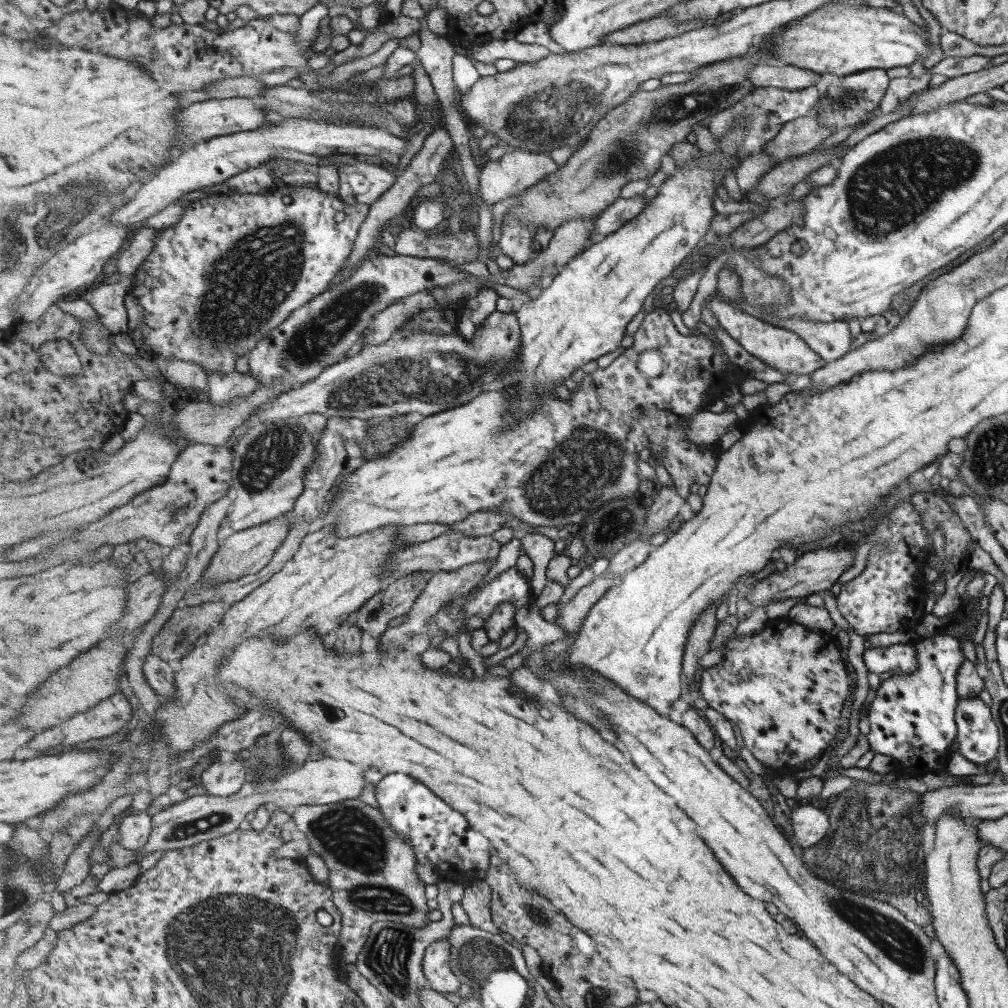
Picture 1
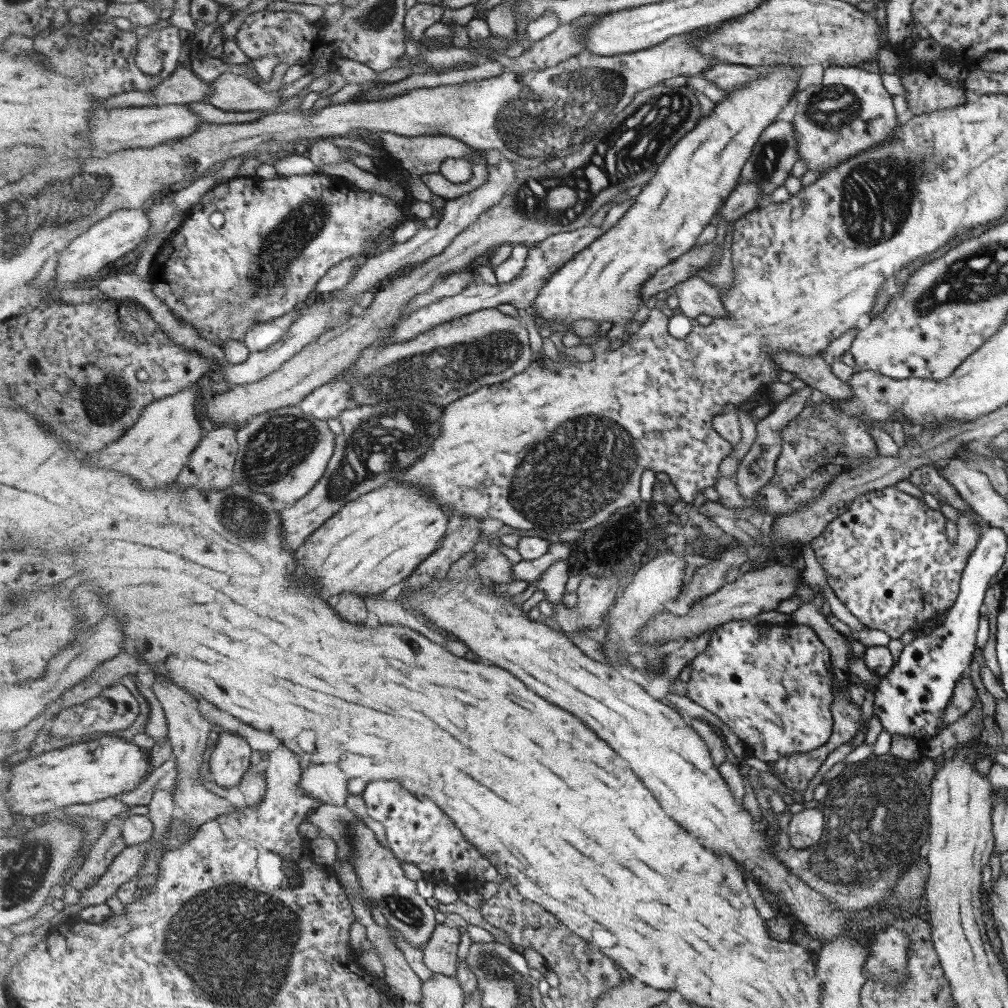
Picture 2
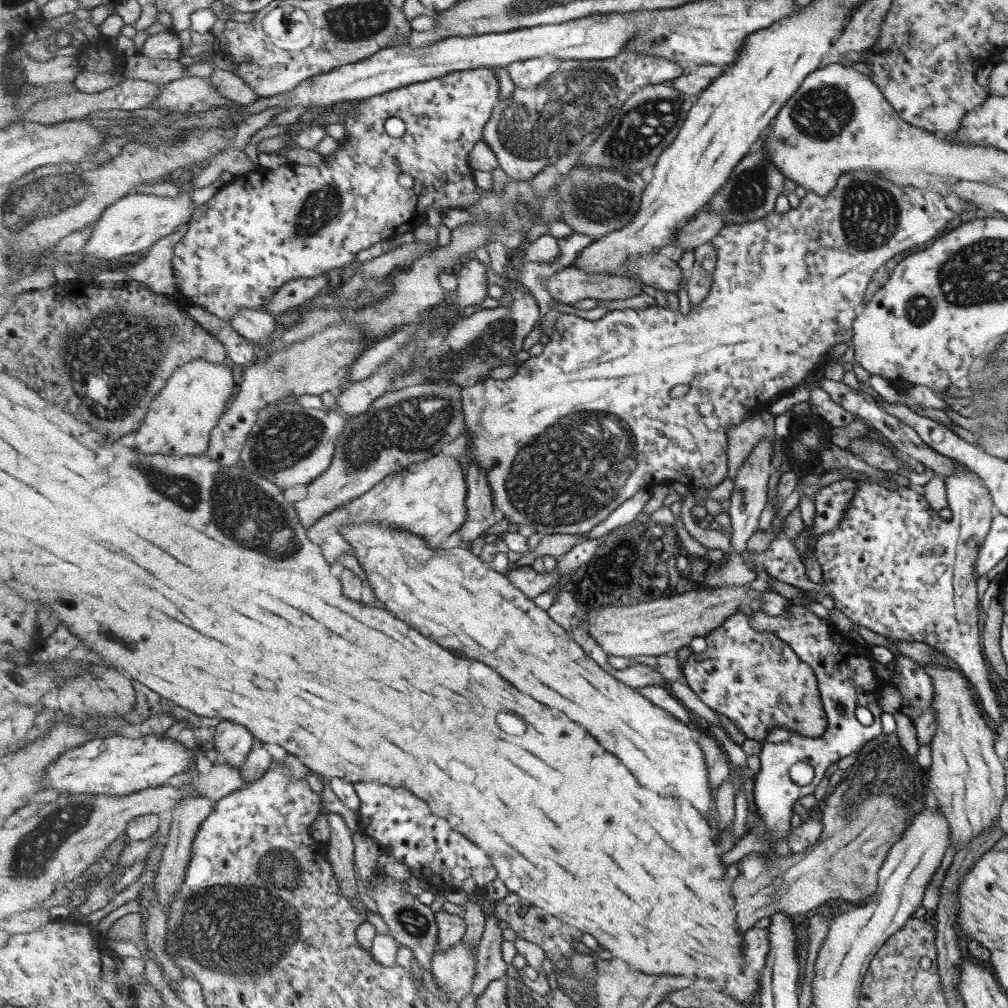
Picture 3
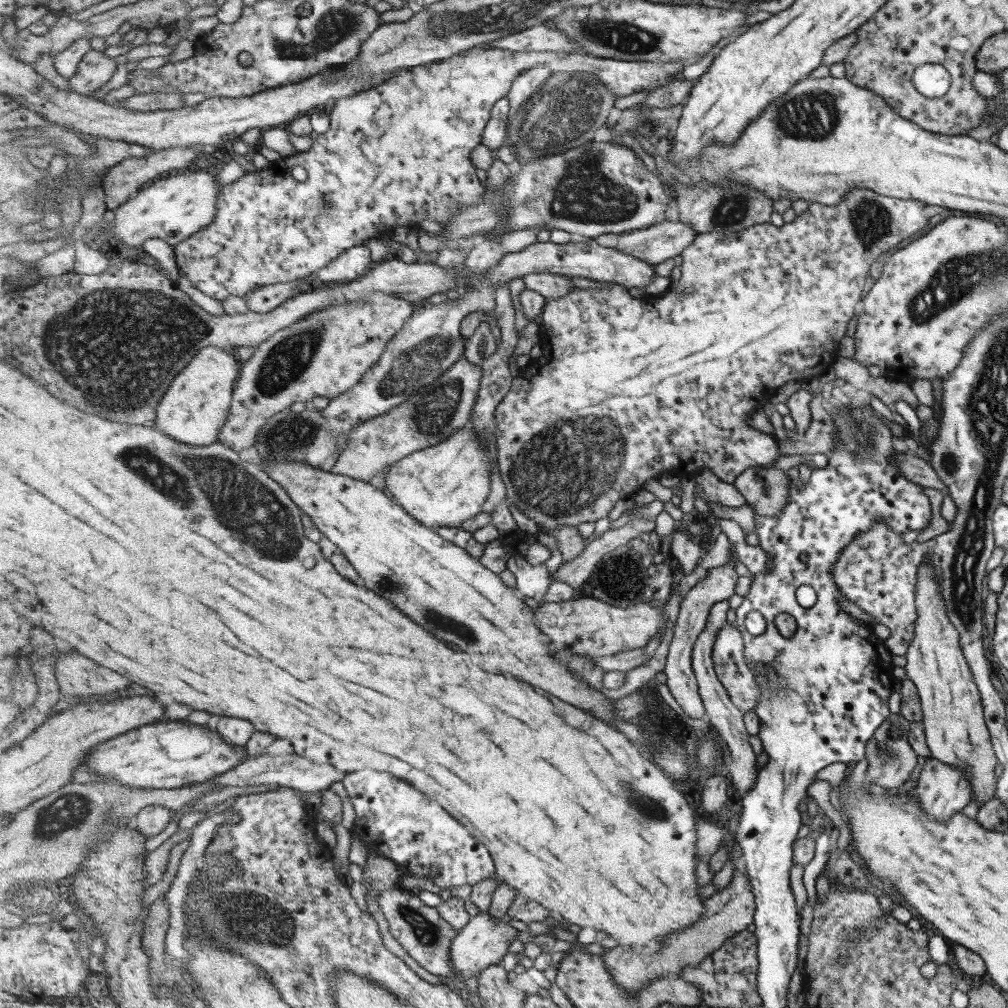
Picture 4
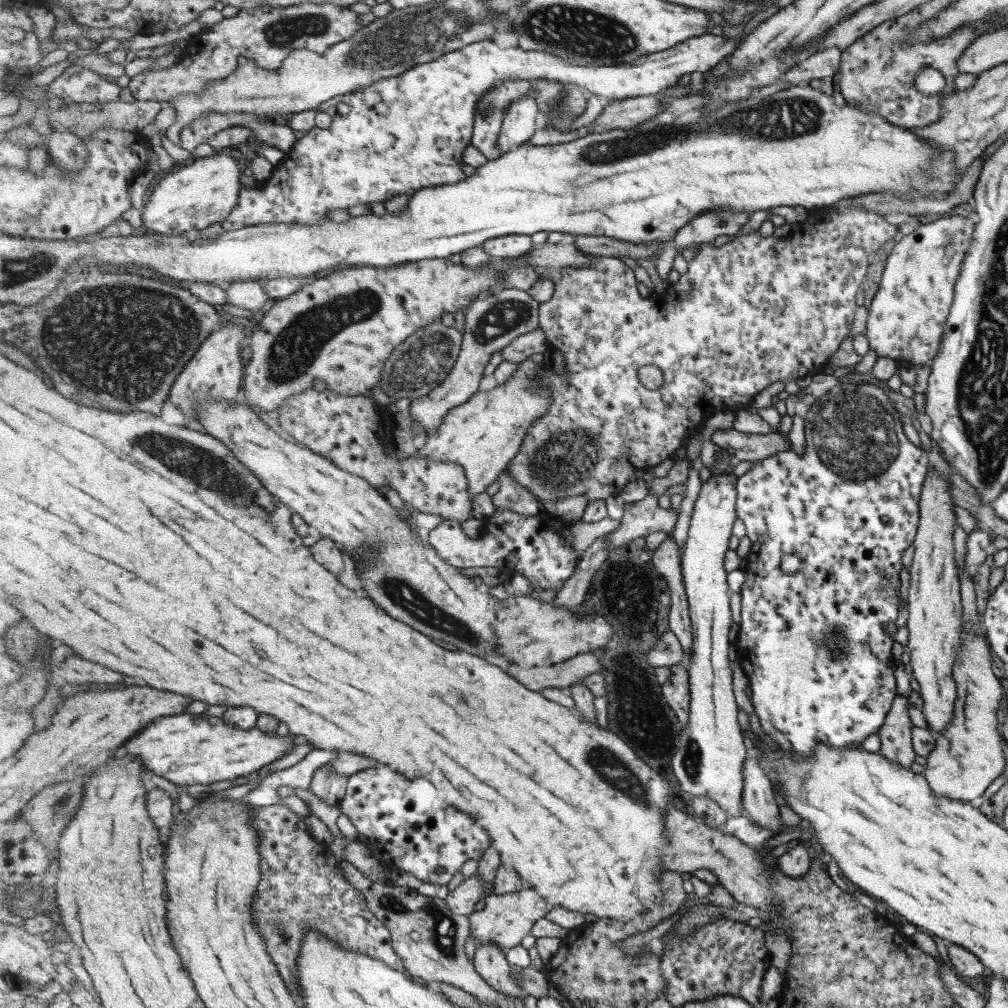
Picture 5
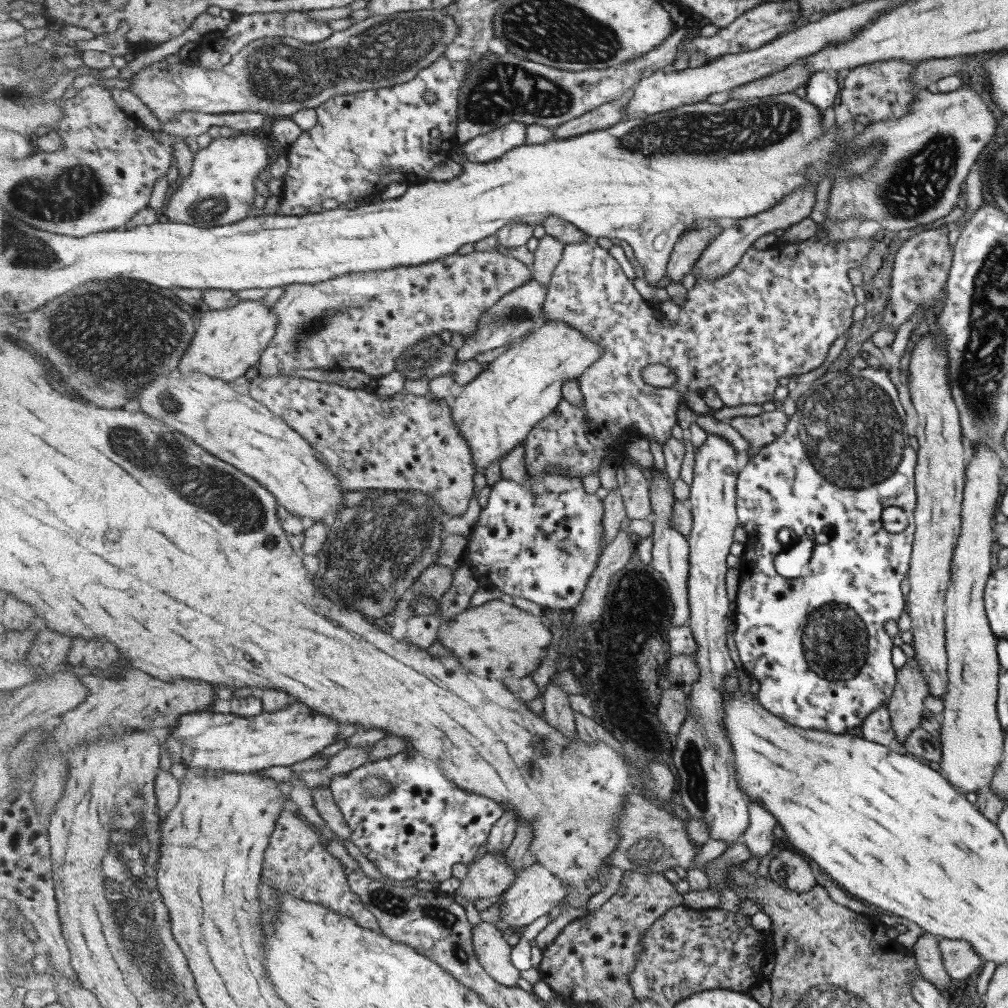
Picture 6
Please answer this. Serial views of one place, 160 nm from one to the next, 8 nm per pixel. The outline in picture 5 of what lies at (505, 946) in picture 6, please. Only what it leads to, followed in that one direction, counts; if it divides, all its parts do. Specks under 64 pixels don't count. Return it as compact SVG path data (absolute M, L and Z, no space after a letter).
M493 943L479 945L473 957L476 969L483 978L498 991L511 997L527 996L522 985L523 974L513 973L506 951Z

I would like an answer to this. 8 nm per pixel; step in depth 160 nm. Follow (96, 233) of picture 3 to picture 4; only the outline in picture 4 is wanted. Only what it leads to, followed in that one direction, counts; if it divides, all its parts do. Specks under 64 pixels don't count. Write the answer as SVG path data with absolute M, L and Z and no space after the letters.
M205 170L183 171L149 183L119 206L110 226L114 238L127 246L142 248L146 240L160 238L173 248L186 238L199 233L216 220L220 204L221 184Z

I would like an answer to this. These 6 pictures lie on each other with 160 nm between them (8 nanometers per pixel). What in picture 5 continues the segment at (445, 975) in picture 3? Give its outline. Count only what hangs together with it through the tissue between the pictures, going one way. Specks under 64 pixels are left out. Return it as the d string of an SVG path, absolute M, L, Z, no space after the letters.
M529 886L507 894L493 892L485 900L485 907L469 916L477 948L479 945L487 943L500 946L503 950L520 945L525 936L531 935L535 922L541 918L546 918L547 914L555 908L555 904L551 900Z

